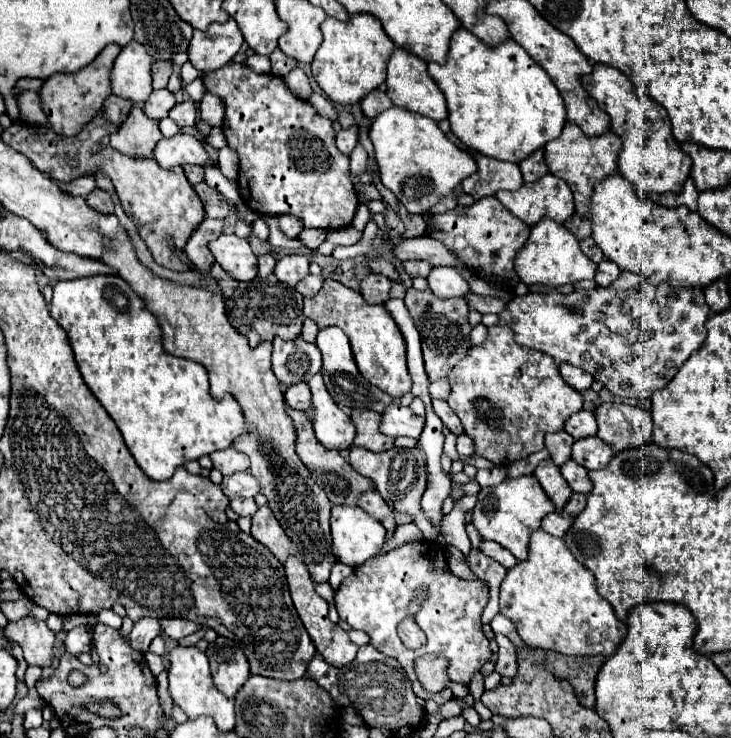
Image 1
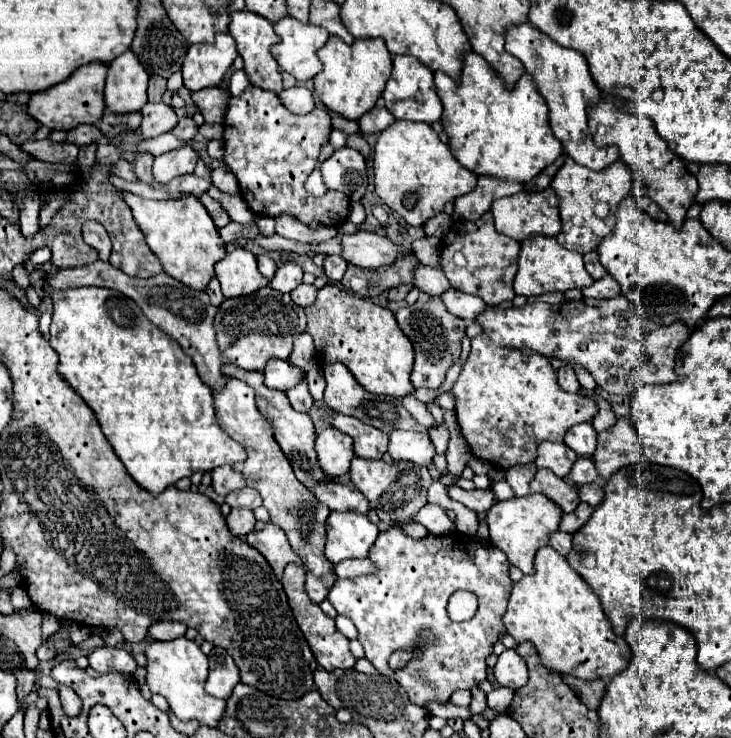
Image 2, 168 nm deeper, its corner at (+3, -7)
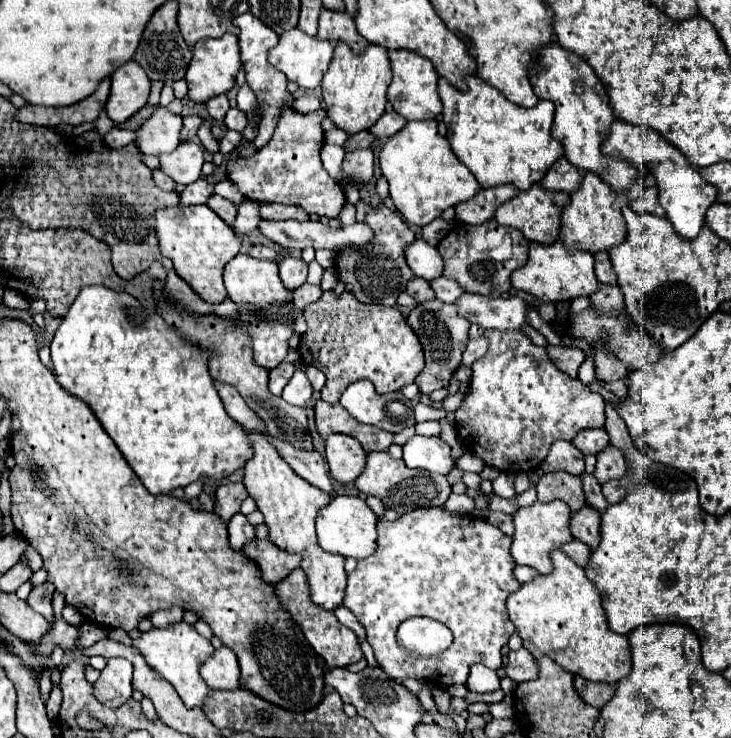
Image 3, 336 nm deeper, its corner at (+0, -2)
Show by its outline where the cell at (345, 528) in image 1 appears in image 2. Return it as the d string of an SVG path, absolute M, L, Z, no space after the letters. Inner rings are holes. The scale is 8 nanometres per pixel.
M330 512L326 520L324 554L332 564L346 558L366 558L376 538L378 528L368 520L366 514Z

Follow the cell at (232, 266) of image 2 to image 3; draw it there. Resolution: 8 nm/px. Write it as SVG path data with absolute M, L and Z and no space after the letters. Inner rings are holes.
M239 253L223 271L229 297L237 305L251 305L251 309L265 309L271 303L287 303L289 291L283 287L277 263L259 261Z

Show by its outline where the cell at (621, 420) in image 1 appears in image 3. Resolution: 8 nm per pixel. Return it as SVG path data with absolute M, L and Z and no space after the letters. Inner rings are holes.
M609 445L607 449L603 449L597 455L597 465L595 465L595 477L597 481L603 485L605 481L611 479L621 479L627 473L627 459L625 453L613 445Z

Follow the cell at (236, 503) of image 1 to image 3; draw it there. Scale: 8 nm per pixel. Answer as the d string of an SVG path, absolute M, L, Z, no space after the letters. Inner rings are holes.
M243 513L233 515L233 519L227 523L227 527L229 527L229 541L235 551L243 549L243 545L255 537L255 527L247 521L247 517Z

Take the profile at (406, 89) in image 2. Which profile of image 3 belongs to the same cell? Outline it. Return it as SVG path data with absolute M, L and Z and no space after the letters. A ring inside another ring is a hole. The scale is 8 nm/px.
M397 49L389 53L391 67L393 67L393 81L387 89L387 99L393 105L393 109L409 119L435 119L441 113L441 99L437 93L437 71L431 65L431 61L425 61L425 57L417 55L409 49Z

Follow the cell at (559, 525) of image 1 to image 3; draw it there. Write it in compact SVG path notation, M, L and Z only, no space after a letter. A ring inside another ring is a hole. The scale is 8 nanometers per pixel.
M571 539L571 541L563 543L563 545L561 545L561 551L567 553L567 555L569 555L577 565L581 565L581 567L587 565L587 557L589 557L589 553L591 553L589 545L585 545L585 543L579 541L579 539Z

